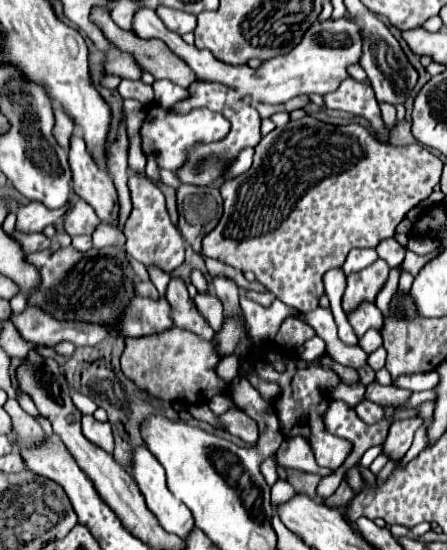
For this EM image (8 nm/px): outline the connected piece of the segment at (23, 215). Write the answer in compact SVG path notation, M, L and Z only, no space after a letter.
M30 202L26 206L20 206L16 212L16 232L22 232L22 234L42 232L46 226L56 224L56 220L66 210L68 210L68 206L60 208L60 210L48 210L40 202Z

